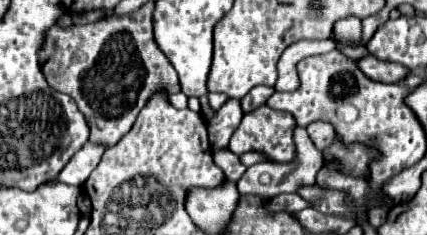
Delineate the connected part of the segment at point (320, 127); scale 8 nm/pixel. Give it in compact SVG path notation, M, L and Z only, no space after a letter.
M315 121L307 125L307 133L311 137L311 141L317 145L317 149L325 149L325 145L329 145L329 141L333 141L335 137L335 129L331 123L325 121Z

